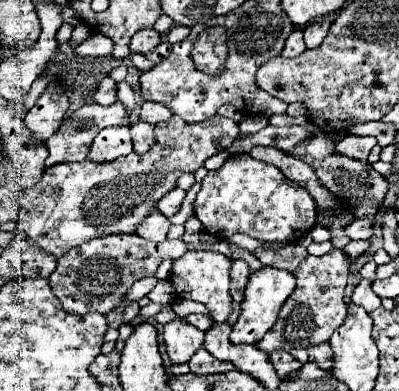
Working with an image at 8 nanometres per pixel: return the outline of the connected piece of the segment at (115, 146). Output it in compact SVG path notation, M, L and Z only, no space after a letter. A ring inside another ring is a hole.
M130 126L120 128L104 128L92 142L90 158L96 162L110 162L120 156L128 156L132 152L132 138Z

